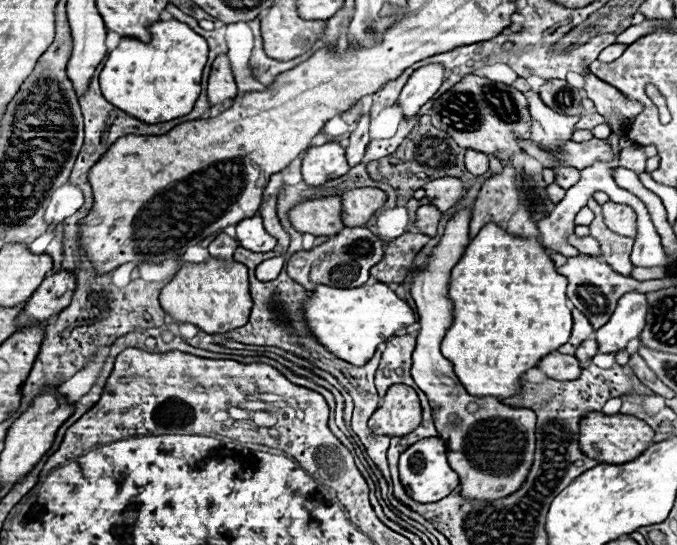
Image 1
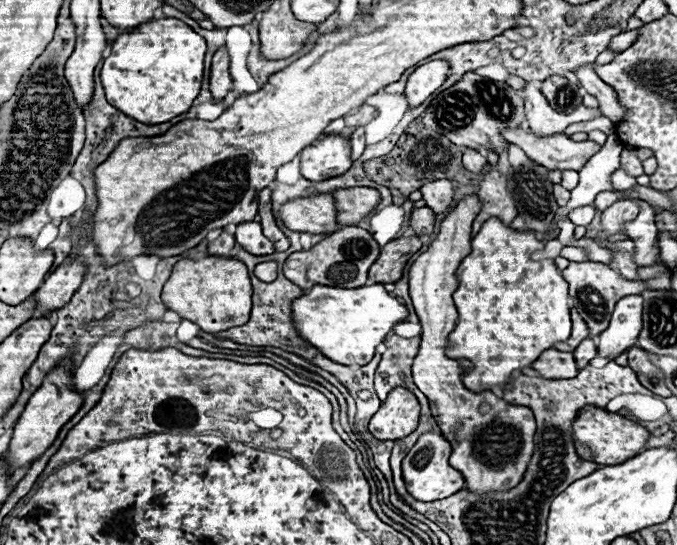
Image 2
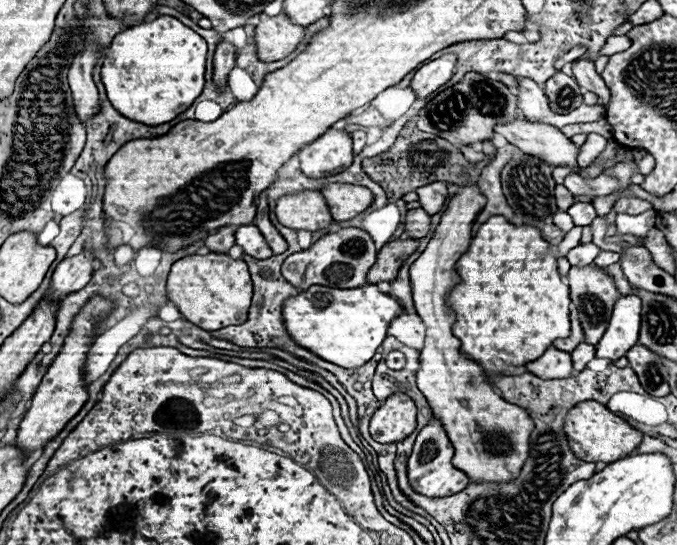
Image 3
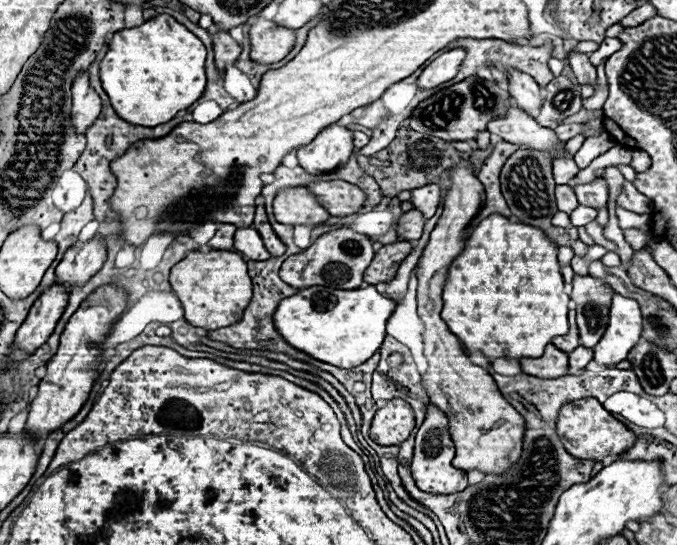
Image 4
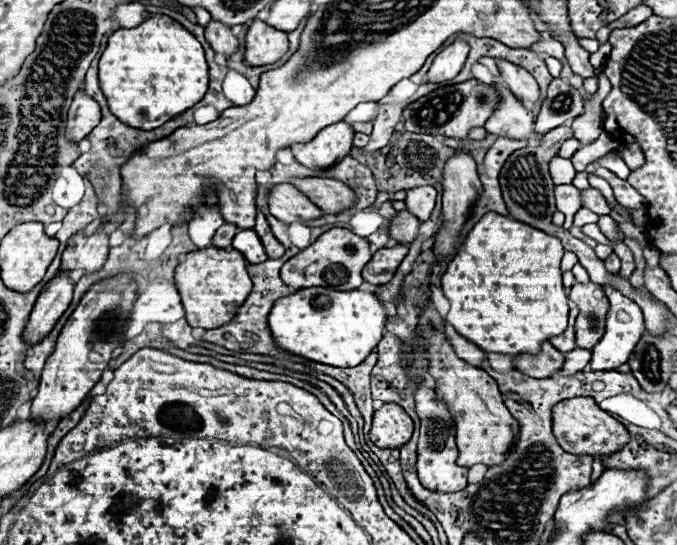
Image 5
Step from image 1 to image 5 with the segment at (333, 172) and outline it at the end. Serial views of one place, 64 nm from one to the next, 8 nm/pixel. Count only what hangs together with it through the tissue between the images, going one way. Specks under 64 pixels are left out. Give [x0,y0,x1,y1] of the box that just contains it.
[290,122,354,168]

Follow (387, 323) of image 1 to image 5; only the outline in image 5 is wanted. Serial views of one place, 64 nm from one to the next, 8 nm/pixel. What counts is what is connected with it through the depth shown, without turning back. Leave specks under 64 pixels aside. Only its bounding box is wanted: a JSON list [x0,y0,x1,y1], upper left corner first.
[268,286,386,368]

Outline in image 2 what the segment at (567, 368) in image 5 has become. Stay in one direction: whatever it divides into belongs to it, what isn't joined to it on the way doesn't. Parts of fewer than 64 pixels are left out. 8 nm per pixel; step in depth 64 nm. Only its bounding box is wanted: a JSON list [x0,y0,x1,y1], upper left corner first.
[574,338,596,370]

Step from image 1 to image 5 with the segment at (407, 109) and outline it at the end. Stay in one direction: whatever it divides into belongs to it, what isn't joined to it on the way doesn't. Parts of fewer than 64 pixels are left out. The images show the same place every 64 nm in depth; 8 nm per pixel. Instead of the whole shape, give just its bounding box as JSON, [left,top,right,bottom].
[428,40,468,82]

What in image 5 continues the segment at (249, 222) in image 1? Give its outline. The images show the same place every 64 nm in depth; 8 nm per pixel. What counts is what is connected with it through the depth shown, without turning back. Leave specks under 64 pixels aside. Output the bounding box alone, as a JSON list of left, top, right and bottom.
[232,230,268,264]

